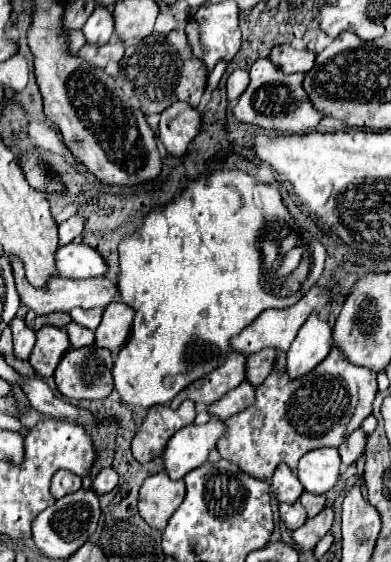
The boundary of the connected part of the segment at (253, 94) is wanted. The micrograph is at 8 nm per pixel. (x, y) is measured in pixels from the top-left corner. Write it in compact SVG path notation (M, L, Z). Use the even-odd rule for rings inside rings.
M268 59L254 61L250 69L250 83L244 93L238 97L238 103L232 107L232 113L242 123L252 123L262 129L276 129L278 133L308 133L312 131L322 115L312 109L302 93L302 73L284 75L276 65L270 65Z

